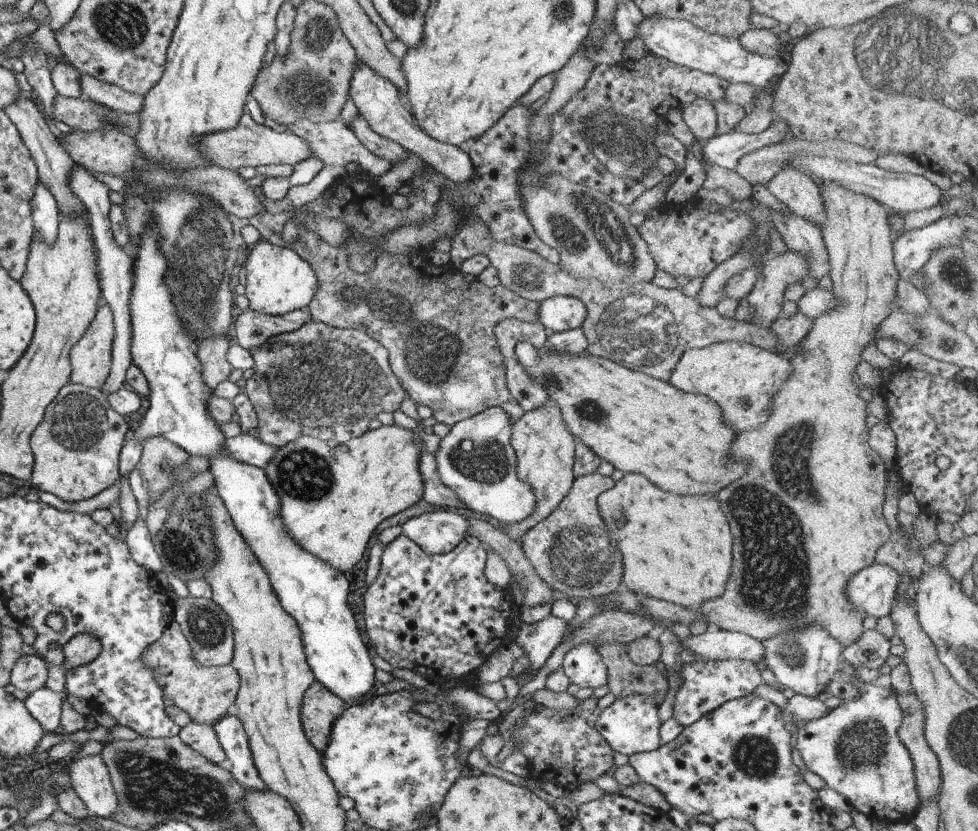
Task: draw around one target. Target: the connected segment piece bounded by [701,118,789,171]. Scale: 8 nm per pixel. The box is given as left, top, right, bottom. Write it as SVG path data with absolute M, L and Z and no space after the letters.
M775 118L773 123L760 133L731 131L711 137L701 148L701 160L707 166L719 166L734 170L742 156L755 152L763 146L781 142L789 132L789 126Z

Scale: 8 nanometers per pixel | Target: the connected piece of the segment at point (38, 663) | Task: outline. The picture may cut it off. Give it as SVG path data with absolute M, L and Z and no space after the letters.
M21 655L10 670L9 683L16 689L33 692L44 686L47 680L45 661L37 655Z

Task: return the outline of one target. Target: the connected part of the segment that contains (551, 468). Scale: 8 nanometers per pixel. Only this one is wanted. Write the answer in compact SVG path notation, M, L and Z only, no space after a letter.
M550 399L547 400L547 404L524 412L516 421L512 421L509 444L517 458L515 474L519 480L531 486L531 492L535 496L535 510L531 512L531 516L527 516L517 524L500 524L503 532L511 540L517 540L521 534L549 516L559 501L569 492L574 479L572 468L575 441L576 439L563 422L559 406Z

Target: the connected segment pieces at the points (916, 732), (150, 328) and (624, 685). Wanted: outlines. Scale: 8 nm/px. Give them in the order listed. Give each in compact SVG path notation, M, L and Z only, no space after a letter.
M892 689L890 691L895 695L903 713L896 736L911 757L919 803L923 804L925 800L938 796L939 784L941 784L937 757L923 736L923 706L912 691L905 694L897 694Z
M151 222L151 224L147 224L147 226L143 228L143 234L139 236L139 244L134 247L134 255L132 256L132 284L129 286L130 292L128 306L129 326L131 326L131 346L129 348L129 352L131 355L131 364L133 364L135 368L139 368L139 372L147 381L147 386L149 387L147 404L149 405L147 406L146 412L142 413L143 418L141 418L139 426L137 426L137 429L133 432L133 434L131 434L131 438L129 438L127 442L123 443L120 453L118 454L119 478L117 478L116 484L122 477L127 478L133 468L136 468L136 464L139 462L139 458L142 453L141 442L143 442L145 438L151 438L151 436L163 436L163 438L167 438L169 442L175 444L175 446L178 446L183 450L183 452L187 453L191 457L201 456L201 458L207 458L207 460L209 460L207 471L210 472L213 478L213 486L215 486L215 490L217 490L217 496L221 499L221 502L227 509L228 515L231 517L232 523L235 525L237 532L239 532L239 534L243 534L243 538L245 538L245 542L249 544L249 548L251 548L251 552L253 552L255 558L257 558L257 562L259 562L261 568L265 568L265 572L267 572L267 576L269 576L269 582L271 582L271 586L273 586L273 590L275 590L275 594L277 594L277 598L279 598L279 602L281 602L281 608L283 608L283 610L285 610L285 612L287 612L287 614L297 623L297 628L299 628L299 632L301 632L301 642L303 642L303 652L305 653L306 663L313 673L314 680L327 688L327 690L331 692L331 694L337 696L339 700L342 700L345 706L357 704L357 702L359 702L359 700L361 700L361 698L369 692L369 688L373 686L373 681L375 680L375 676L373 675L375 667L373 667L373 664L371 663L367 648L361 641L357 626L355 625L355 620L353 620L353 614L351 614L349 604L347 604L349 583L345 580L343 573L337 572L335 568L331 568L328 564L325 564L323 560L319 560L315 558L315 556L311 556L307 550L299 548L299 544L295 544L295 540L291 540L291 536L287 536L287 532L285 532L285 528L283 528L283 520L279 518L279 496L277 496L275 494L275 490L271 488L271 484L269 484L269 480L267 480L267 476L265 476L263 469L251 464L245 464L245 462L239 462L239 460L235 460L235 458L231 458L231 456L227 454L227 450L223 448L223 444L225 444L225 436L223 436L223 432L219 430L217 422L215 422L215 420L207 414L207 400L211 398L212 393L211 390L208 390L207 384L203 382L203 376L201 376L201 364L199 364L196 354L197 346L195 343L195 335L191 334L191 332L185 332L183 320L179 318L179 312L177 312L175 304L171 302L171 292L169 292L167 284L163 282L163 278L165 278L165 274L167 274L167 258L159 252L159 244L157 244L157 240L159 240L159 228L155 228L155 224Z
M613 642L597 646L601 660L607 668L607 690L613 696L625 697L633 694L651 696L660 705L667 691L667 679L653 665L637 665L627 656L627 646Z

